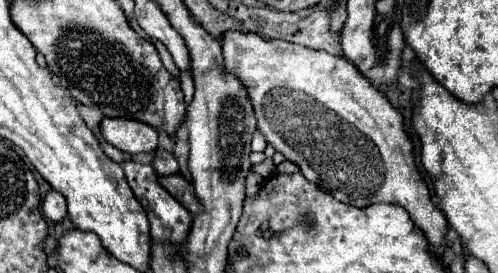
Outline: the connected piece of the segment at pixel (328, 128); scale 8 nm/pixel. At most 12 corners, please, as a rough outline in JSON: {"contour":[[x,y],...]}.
{"contour":[[224,32],[258,130],[344,204],[448,222],[350,60]]}

